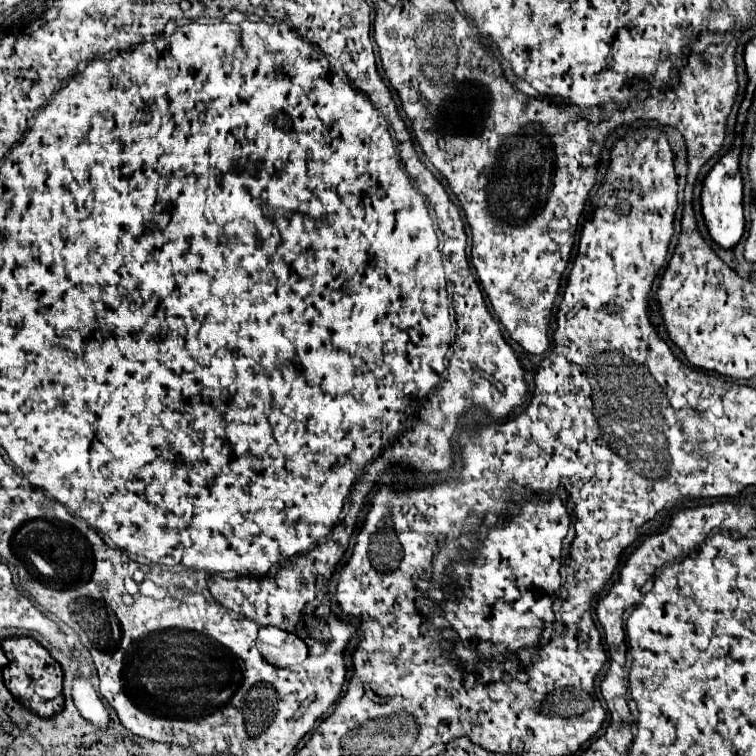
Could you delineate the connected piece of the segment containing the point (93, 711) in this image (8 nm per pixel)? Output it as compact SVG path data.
M78 679L74 681L74 687L72 687L72 699L74 699L74 705L78 707L78 711L82 713L82 717L102 729L108 727L108 711L106 707L102 705L98 693L94 691L94 687L86 681L86 679Z

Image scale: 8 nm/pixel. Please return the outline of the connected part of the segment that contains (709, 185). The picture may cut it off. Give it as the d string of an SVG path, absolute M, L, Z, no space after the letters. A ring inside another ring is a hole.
M736 139L734 147L712 167L712 171L704 179L704 189L702 189L702 213L708 225L708 231L712 239L726 247L732 249L738 245L738 241L744 235L744 209L742 209L742 173L740 173L740 153L742 153L742 141Z

